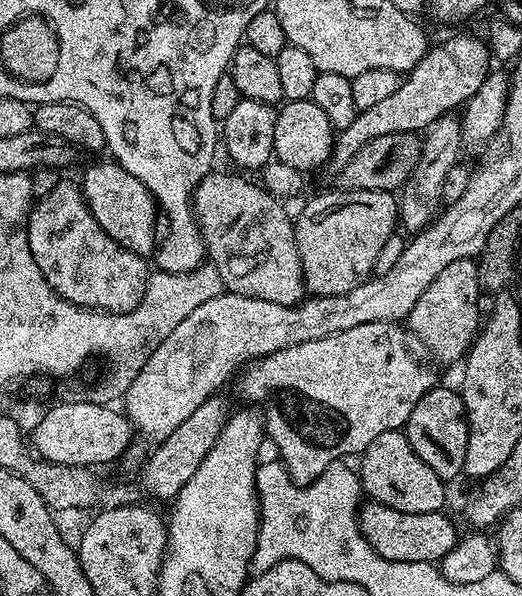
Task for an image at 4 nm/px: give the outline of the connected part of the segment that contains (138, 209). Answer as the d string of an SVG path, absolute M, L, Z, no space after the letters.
M112 160L97 162L86 168L85 175L79 178L79 185L91 216L99 220L99 228L103 228L111 240L142 256L154 253L159 242L159 207L151 192L143 188L143 184L139 184L131 172Z

